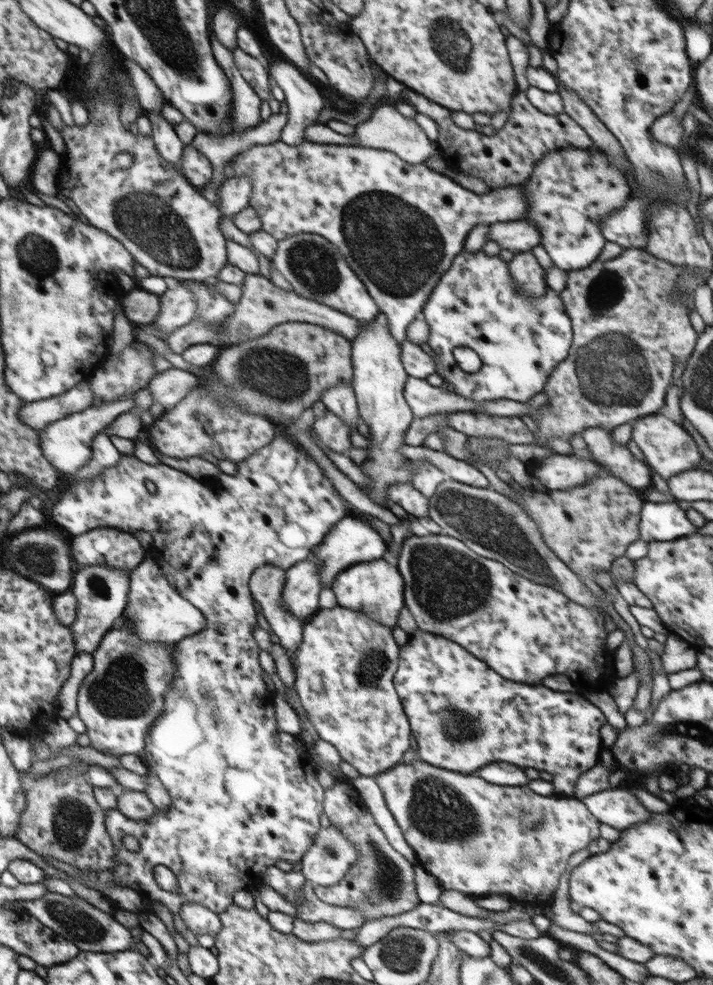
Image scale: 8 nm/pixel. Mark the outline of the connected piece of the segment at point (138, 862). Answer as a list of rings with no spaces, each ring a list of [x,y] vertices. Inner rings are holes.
[[[278,433],[272,442],[263,447],[256,454],[252,454],[250,458],[238,462],[235,467],[225,467],[216,476],[216,485],[214,487],[212,483],[204,483],[199,478],[192,478],[189,474],[168,466],[165,460],[152,466],[140,461],[135,456],[124,455],[121,456],[117,464],[110,468],[105,468],[93,480],[70,484],[62,494],[62,498],[52,508],[52,518],[66,532],[70,532],[72,536],[84,534],[99,527],[118,529],[130,533],[137,530],[149,532],[153,540],[150,548],[152,550],[152,558],[155,559],[157,565],[161,568],[161,572],[168,579],[168,582],[182,595],[182,598],[185,598],[200,610],[207,622],[207,625],[201,631],[185,636],[182,640],[175,643],[174,667],[176,667],[176,673],[174,673],[174,680],[172,680],[172,686],[170,686],[170,690],[168,690],[164,700],[164,712],[150,726],[145,737],[145,747],[141,753],[148,773],[155,774],[166,790],[168,790],[168,793],[170,793],[172,805],[165,811],[156,809],[154,816],[147,821],[127,820],[118,809],[106,809],[105,825],[115,848],[117,858],[115,862],[117,862],[117,865],[113,869],[103,871],[80,871],[87,878],[85,886],[88,888],[120,886],[135,890],[144,899],[143,903],[146,904],[146,910],[150,910],[154,902],[161,902],[168,907],[170,912],[174,913],[179,912],[180,907],[185,902],[195,902],[205,906],[212,912],[224,912],[233,904],[232,894],[236,890],[250,890],[252,887],[261,885],[262,876],[266,869],[276,864],[278,860],[286,860],[286,862],[293,865],[296,862],[300,862],[306,851],[310,850],[310,847],[314,844],[318,831],[321,829],[320,814],[323,812],[325,790],[318,782],[318,767],[312,763],[308,750],[305,744],[302,743],[301,738],[281,732],[276,723],[274,698],[266,689],[265,671],[262,670],[258,659],[261,649],[252,635],[252,629],[258,626],[258,623],[256,621],[256,608],[249,589],[249,580],[253,572],[265,564],[278,566],[287,571],[297,562],[311,558],[316,546],[321,544],[323,538],[332,530],[333,526],[348,513],[346,513],[347,509],[344,507],[342,499],[340,499],[341,495],[339,492],[334,489],[332,483],[322,473],[322,469],[318,467],[316,461],[311,459],[310,453],[306,449],[302,449],[299,442],[293,440],[289,435]],[[123,836],[134,836],[138,840],[140,850],[136,852],[126,849],[122,843]],[[156,866],[166,866],[174,873],[181,895],[177,896],[174,893],[163,890],[158,885],[153,873]]]

